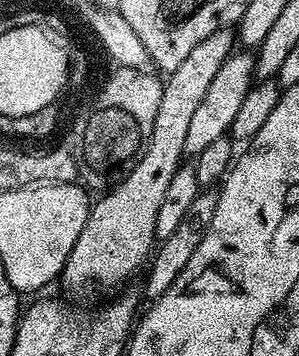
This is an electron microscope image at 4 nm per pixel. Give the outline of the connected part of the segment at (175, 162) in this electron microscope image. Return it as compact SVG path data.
M223 28L210 38L198 42L194 50L186 57L186 62L178 65L178 70L167 73L163 81L162 102L158 102L158 115L154 117L154 131L150 133L150 142L138 158L134 170L126 178L112 185L103 193L100 201L88 209L86 226L66 258L62 281L68 292L76 296L86 296L94 288L116 288L124 284L136 271L145 267L146 261L153 255L156 239L158 209L162 206L162 197L174 174L182 167L186 153L186 133L190 121L202 98L210 86L214 74L222 67L222 62L234 51L234 32L232 28Z

